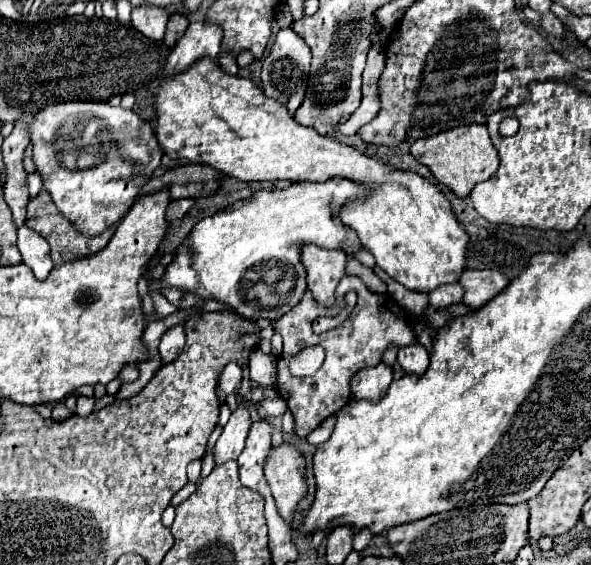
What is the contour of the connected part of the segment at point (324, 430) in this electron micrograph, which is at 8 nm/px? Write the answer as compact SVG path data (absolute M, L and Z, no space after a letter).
M331 415L327 419L325 419L309 436L307 436L306 440L315 446L322 444L327 441L334 428L336 423L336 416Z

